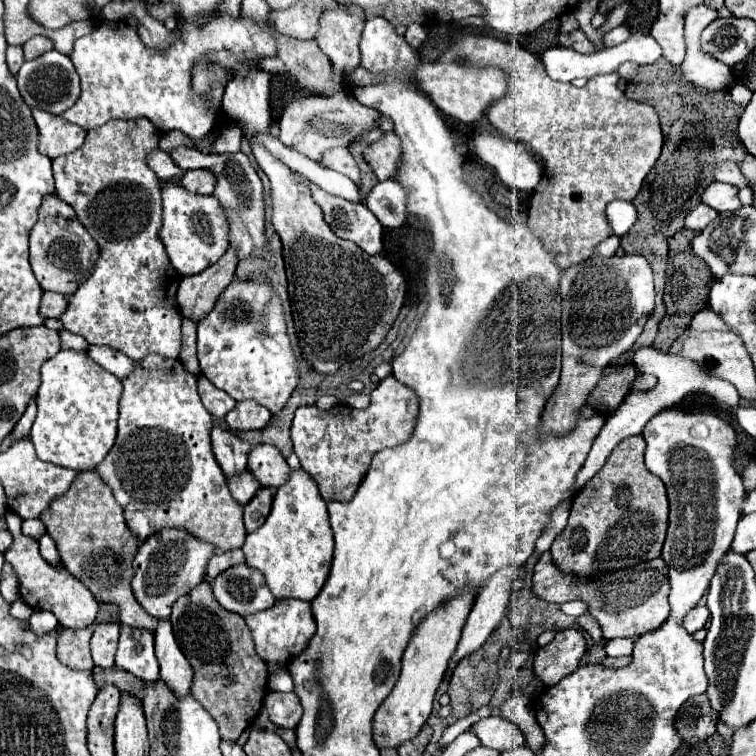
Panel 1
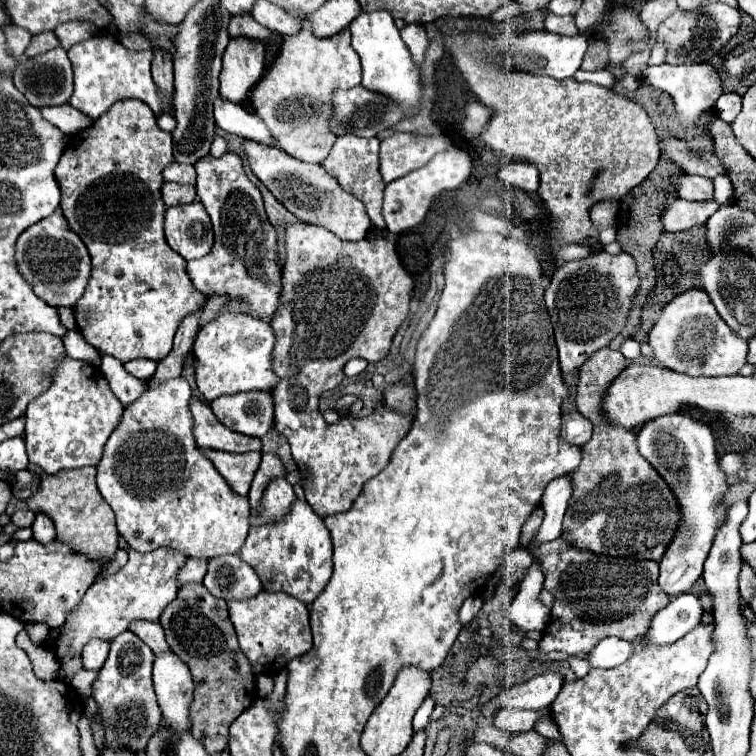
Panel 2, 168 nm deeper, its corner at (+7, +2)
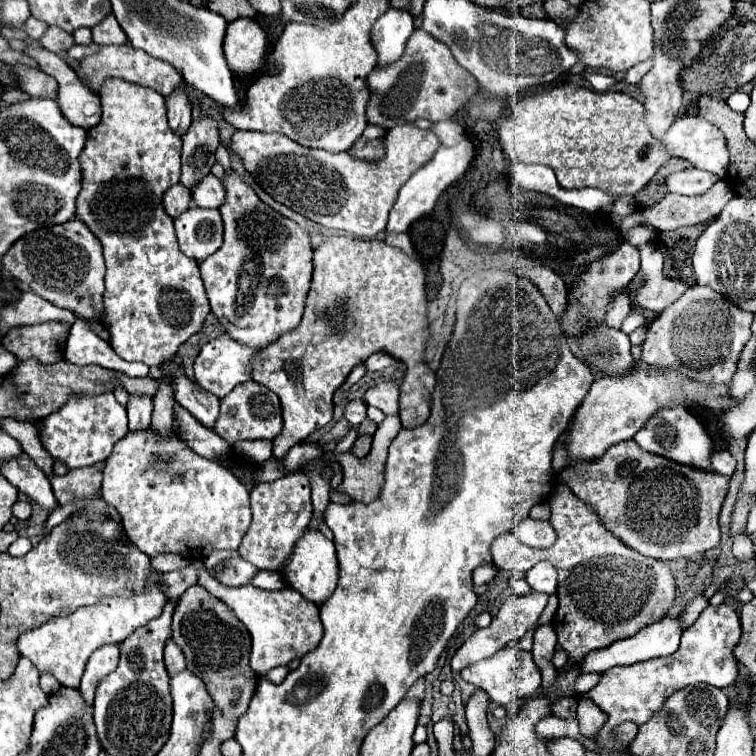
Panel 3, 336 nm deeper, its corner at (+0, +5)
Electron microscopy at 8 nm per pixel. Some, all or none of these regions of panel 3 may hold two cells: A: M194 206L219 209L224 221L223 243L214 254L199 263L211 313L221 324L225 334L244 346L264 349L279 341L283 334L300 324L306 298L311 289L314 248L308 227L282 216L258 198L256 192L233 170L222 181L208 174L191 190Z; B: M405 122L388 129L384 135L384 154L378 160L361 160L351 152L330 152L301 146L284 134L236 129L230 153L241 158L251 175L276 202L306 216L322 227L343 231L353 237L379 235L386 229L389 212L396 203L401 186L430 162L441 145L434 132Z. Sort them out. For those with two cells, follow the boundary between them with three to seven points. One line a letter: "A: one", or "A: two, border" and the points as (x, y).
A: two, border (221, 181), (224, 187), (224, 200), (219, 208)
B: one

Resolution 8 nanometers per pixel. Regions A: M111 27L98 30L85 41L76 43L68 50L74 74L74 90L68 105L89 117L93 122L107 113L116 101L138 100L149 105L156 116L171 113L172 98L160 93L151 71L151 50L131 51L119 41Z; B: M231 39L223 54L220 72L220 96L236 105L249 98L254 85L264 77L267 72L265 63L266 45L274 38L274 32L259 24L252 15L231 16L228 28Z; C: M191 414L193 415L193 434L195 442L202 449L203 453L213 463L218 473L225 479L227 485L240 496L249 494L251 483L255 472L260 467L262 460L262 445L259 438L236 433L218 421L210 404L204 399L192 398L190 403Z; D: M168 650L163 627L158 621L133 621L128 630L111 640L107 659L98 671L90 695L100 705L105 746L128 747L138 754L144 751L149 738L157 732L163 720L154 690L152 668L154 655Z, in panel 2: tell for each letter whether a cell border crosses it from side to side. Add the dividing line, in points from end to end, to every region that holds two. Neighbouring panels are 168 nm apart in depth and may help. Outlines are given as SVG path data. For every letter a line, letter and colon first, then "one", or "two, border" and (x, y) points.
A: one
B: two, border (231, 38), (233, 36), (243, 36), (265, 45)
C: two, border (202, 450), (204, 448), (213, 448), (240, 453), (256, 449), (260, 452)
D: two, border (128, 630), (130, 629), (154, 654)

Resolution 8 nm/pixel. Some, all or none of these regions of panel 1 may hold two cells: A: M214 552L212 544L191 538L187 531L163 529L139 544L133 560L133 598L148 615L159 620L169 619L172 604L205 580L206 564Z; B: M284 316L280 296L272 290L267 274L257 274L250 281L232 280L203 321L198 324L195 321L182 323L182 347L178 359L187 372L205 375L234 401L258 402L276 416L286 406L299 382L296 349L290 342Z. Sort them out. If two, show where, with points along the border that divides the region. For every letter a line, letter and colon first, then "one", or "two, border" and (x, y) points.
A: one
B: two, border (197, 324), (196, 355), (201, 373)

